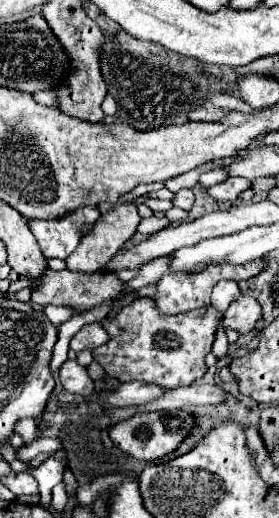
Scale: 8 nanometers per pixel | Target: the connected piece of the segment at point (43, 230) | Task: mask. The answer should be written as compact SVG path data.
M85 206L69 216L57 220L33 220L31 232L39 242L39 248L45 258L67 258L79 244L81 234L79 226L97 222L101 216L97 206Z

